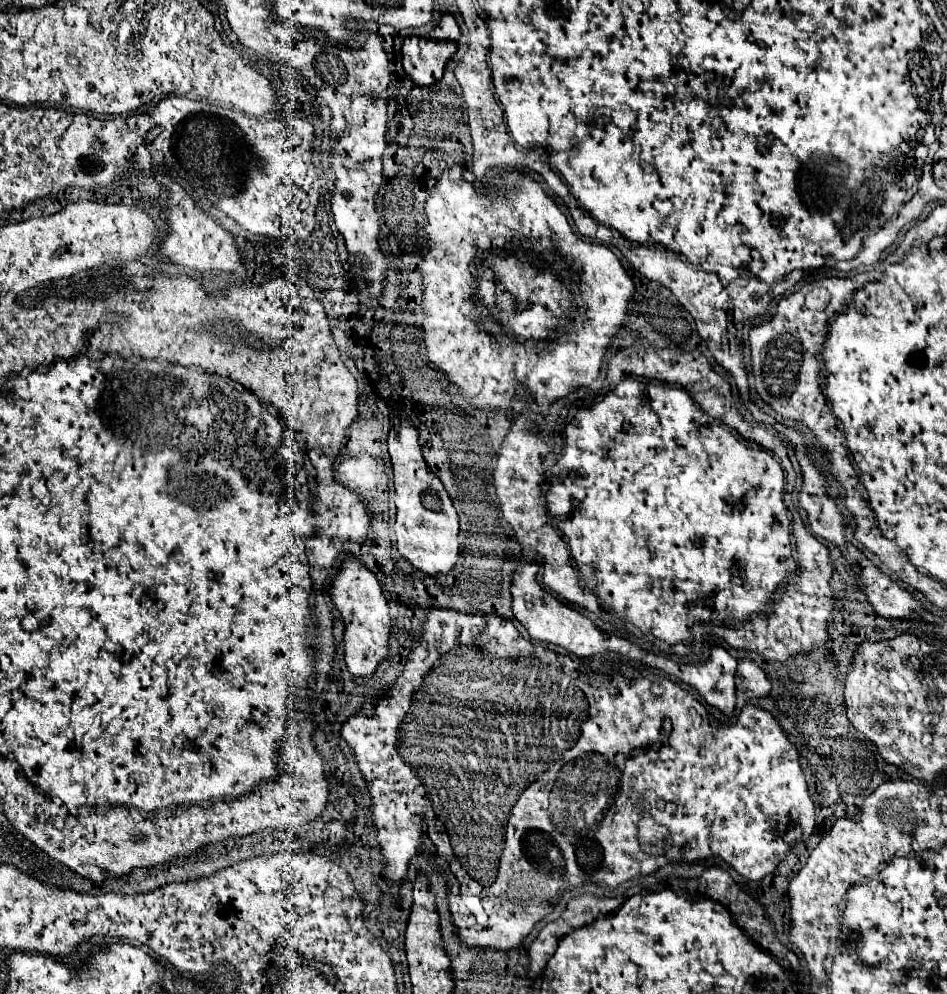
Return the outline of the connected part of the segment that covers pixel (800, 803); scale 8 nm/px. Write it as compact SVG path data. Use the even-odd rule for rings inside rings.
M432 608L428 614L428 620L424 622L424 628L422 628L422 642L406 658L404 674L386 690L384 698L378 702L378 706L374 708L374 712L370 716L366 716L362 712L352 716L344 724L342 736L354 750L356 762L362 770L362 776L368 784L368 790L372 796L372 802L374 802L372 818L374 818L374 824L378 826L378 842L382 846L384 862L386 862L386 878L390 880L390 890L394 892L394 898L398 898L398 894L396 894L398 884L406 878L410 858L416 856L416 852L418 852L418 842L422 836L420 819L422 818L428 824L428 836L436 844L438 854L444 860L448 860L452 874L458 876L460 890L456 896L450 896L450 910L452 910L454 926L458 928L462 942L466 942L468 946L478 946L478 948L484 948L484 946L500 948L500 950L518 948L520 942L530 934L532 926L538 920L542 920L546 914L550 914L550 900L556 898L558 892L568 892L574 886L590 884L590 882L600 884L602 888L614 888L620 882L626 882L636 876L646 876L646 874L658 870L662 866L662 862L664 864L670 860L680 862L683 860L682 846L686 846L686 844L690 844L692 852L695 852L695 854L690 854L690 860L720 856L738 874L742 874L750 880L758 880L758 878L774 872L778 862L786 856L790 844L788 844L788 838L782 838L782 836L794 826L794 822L799 820L801 826L805 826L802 834L810 834L810 830L814 828L814 804L808 794L808 786L806 786L806 780L804 780L804 774L802 774L802 768L798 762L798 750L794 744L788 742L788 738L784 736L782 728L778 726L778 722L772 718L770 712L766 712L754 704L746 704L742 708L740 716L736 718L736 722L730 724L728 718L724 718L718 710L704 706L692 694L688 694L686 690L682 690L678 684L674 684L668 678L662 678L648 670L632 670L628 676L622 672L608 672L608 674L600 672L596 666L592 666L592 662L562 656L562 654L556 654L554 650L532 644L530 640L520 636L520 632L514 628L514 624L510 620L506 620L498 614L492 614L492 612L464 616L464 614L458 614L456 610ZM668 720L670 720L670 736L668 736L668 740L664 740L660 744L658 738ZM618 754L626 756L624 764L618 766L620 770L614 766ZM644 818L652 818L656 824L660 824L668 830L668 834L672 838L672 847L668 852L644 852L642 844L640 844L640 848L638 848L640 858L634 858L632 854L628 854L624 850L624 844L630 842L630 836L626 838L624 832L634 828L638 834L638 822Z

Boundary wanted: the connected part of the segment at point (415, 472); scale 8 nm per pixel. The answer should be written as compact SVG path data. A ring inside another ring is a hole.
M402 416L400 434L388 438L388 452L394 470L396 486L396 538L398 550L404 558L412 562L416 570L422 570L428 576L448 574L460 556L458 550L458 514L450 496L446 494L442 482L430 474L418 444L418 432L412 422Z

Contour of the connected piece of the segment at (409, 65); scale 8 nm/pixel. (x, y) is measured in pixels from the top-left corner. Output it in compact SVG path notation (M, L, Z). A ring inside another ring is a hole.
M408 36L402 46L402 66L418 86L432 86L444 76L448 60L458 52L452 40Z

